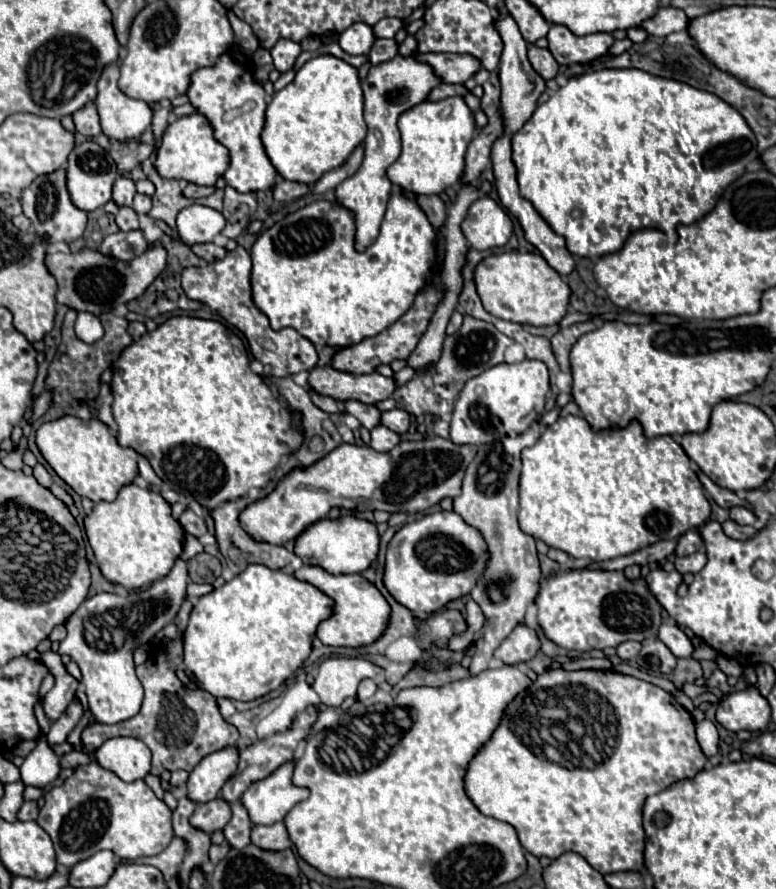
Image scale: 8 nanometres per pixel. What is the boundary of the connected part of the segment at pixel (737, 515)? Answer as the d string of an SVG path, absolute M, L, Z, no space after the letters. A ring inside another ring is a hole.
M733 506L731 508L731 520L737 524L753 524L757 520L757 516L745 506Z

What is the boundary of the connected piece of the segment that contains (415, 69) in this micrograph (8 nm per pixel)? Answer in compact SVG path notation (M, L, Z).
M397 54L393 60L371 66L367 78L361 82L363 102L365 102L363 116L367 124L367 138L363 142L363 148L365 148L363 164L353 176L343 180L335 188L339 204L355 212L357 250L365 250L377 238L379 226L385 214L385 206L393 188L385 170L401 154L401 136L397 130L397 118L409 108L421 104L435 86L439 86L439 76L435 74L435 70L431 70L431 66L427 66L425 62L419 62L415 56L401 56L401 54Z

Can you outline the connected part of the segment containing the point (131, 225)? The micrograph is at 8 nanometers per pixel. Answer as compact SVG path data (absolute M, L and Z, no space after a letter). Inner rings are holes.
M121 206L117 216L115 216L115 222L121 230L137 230L139 228L139 220L137 220L137 214L135 210L127 208L127 206Z

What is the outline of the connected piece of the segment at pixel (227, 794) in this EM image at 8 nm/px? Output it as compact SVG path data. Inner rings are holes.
M309 706L307 712L301 712L301 716L293 722L293 726L291 726L287 732L283 732L283 734L275 734L275 736L269 736L269 738L265 738L265 740L259 740L257 744L247 746L247 748L241 752L241 760L239 760L239 768L237 768L237 772L225 782L225 786L223 786L223 790L221 790L221 796L223 796L227 802L237 802L249 784L267 778L277 766L281 766L283 762L291 760L293 754L295 754L297 742L299 742L301 738L307 736L307 732L309 732L311 724L315 722L315 718L317 718L317 710L315 710L313 706Z

